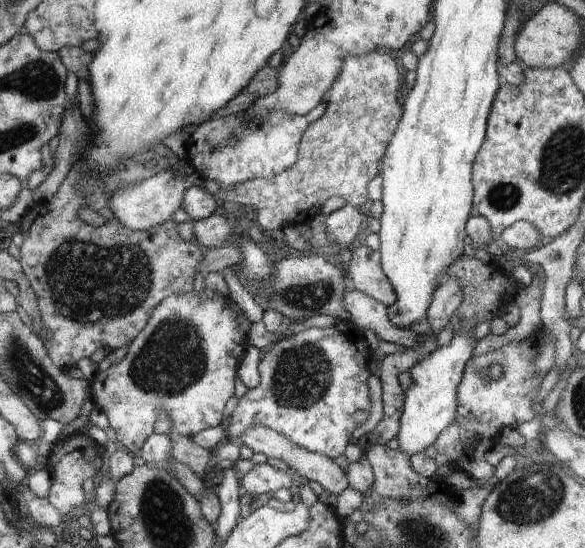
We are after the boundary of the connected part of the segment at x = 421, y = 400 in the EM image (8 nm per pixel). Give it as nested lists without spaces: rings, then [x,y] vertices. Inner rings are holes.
[[[459,321],[459,330],[453,333],[449,344],[437,347],[431,355],[419,359],[412,369],[407,371],[412,375],[412,385],[405,389],[405,401],[403,401],[403,411],[399,419],[399,431],[397,431],[397,451],[405,455],[415,455],[425,452],[427,447],[431,447],[441,431],[447,425],[451,425],[457,417],[457,385],[463,379],[465,363],[472,357],[473,350],[477,346],[475,338],[475,325],[469,325],[465,321]]]

